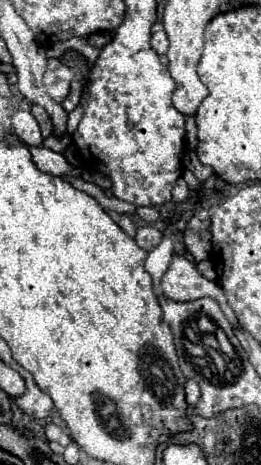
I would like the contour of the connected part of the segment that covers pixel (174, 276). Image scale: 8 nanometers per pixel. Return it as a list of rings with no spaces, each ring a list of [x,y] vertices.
[[[182,255],[172,257],[168,271],[162,275],[162,289],[164,289],[164,295],[170,297],[172,301],[196,301],[200,297],[212,297],[220,303],[228,321],[238,325],[234,311],[226,303],[222,287],[218,283],[202,277],[198,273],[198,269]]]

